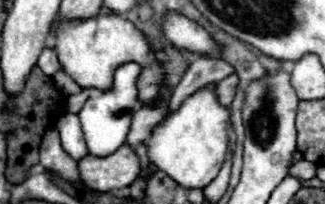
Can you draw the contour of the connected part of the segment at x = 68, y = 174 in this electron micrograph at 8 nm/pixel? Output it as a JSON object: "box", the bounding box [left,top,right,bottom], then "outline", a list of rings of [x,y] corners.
{"box":[40,128,80,182],"outline":[[[48,128],[44,132],[44,136],[42,136],[40,164],[46,170],[56,172],[58,176],[62,176],[62,178],[66,178],[70,182],[76,182],[80,178],[78,176],[78,164],[76,164],[76,160],[68,152],[64,152],[56,128]]]}

